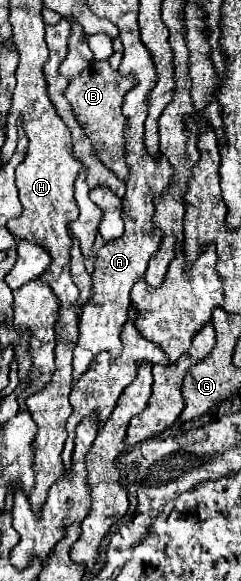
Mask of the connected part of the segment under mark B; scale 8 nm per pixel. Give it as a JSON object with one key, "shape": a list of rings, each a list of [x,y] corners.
{"shape":[[[94,61],[90,69],[84,69],[78,77],[74,77],[66,89],[66,99],[70,101],[74,115],[78,117],[78,123],[86,131],[86,135],[92,139],[92,145],[96,149],[96,155],[100,161],[112,169],[122,181],[130,175],[130,167],[126,165],[126,117],[122,115],[122,97],[128,89],[132,89],[134,79],[132,77],[120,77],[116,71],[110,69],[108,61]]]}

